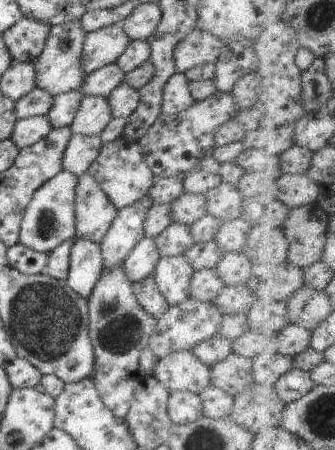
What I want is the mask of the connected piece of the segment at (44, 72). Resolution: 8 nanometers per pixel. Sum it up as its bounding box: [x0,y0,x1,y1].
[33,20,88,97]

